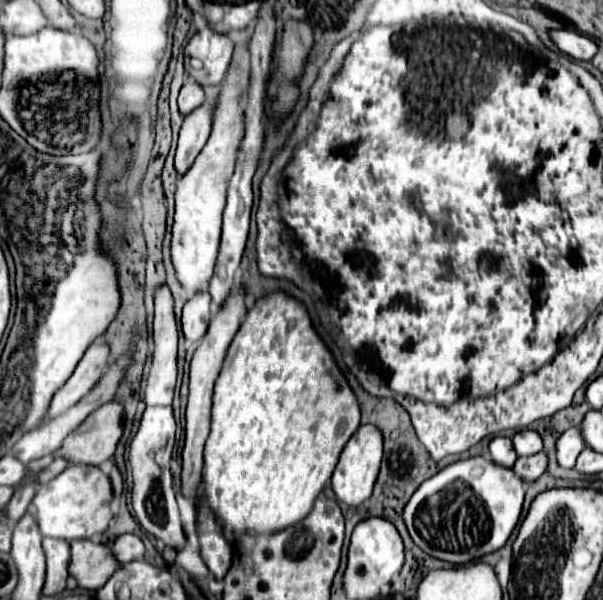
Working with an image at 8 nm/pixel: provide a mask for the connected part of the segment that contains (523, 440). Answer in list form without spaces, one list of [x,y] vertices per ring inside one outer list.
[[[530,429],[518,431],[512,441],[518,455],[534,455],[542,451],[542,437],[536,431],[530,431]]]

